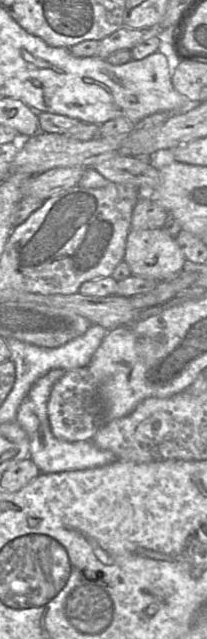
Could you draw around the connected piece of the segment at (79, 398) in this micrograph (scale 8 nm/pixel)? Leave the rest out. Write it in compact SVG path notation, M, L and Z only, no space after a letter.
M88 367L66 371L51 390L47 411L53 435L67 442L90 440L107 423L105 404Z

